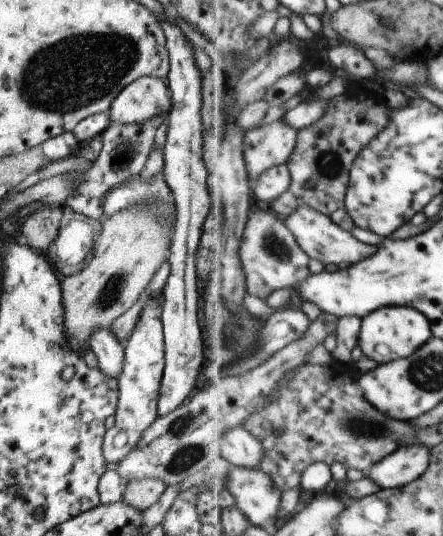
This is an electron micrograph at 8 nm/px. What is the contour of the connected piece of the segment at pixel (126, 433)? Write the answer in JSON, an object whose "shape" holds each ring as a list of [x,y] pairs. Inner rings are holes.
{"shape":[[[161,291],[154,293],[141,310],[131,336],[124,347],[124,362],[117,379],[118,404],[115,412],[115,424],[106,431],[103,439],[103,456],[107,462],[119,464],[125,456],[133,452],[143,432],[145,432],[158,414],[160,386],[165,368],[165,336],[161,315],[165,298]]]}

